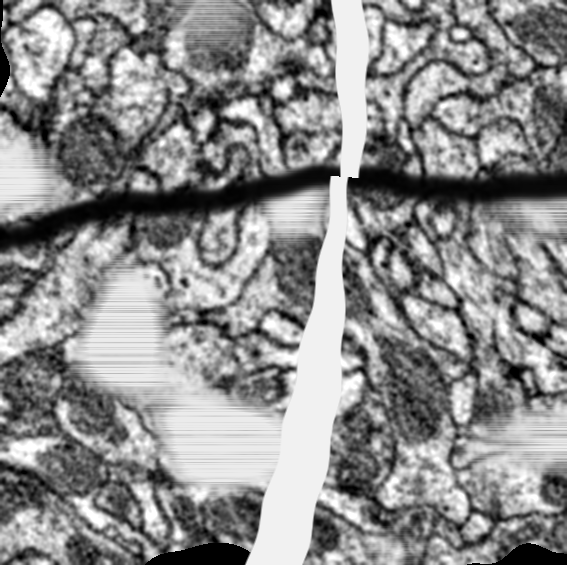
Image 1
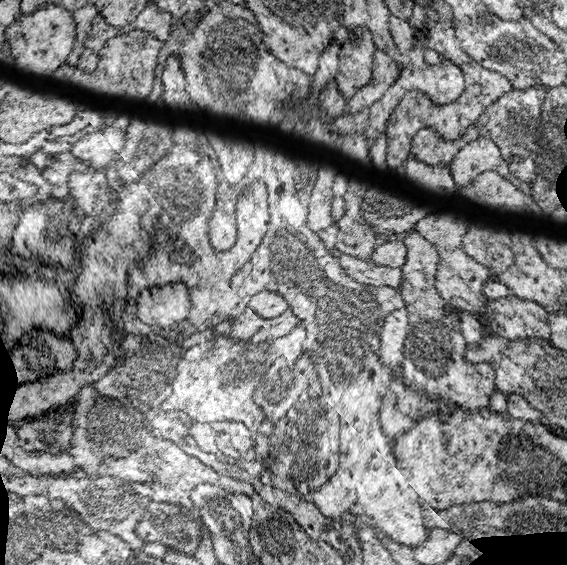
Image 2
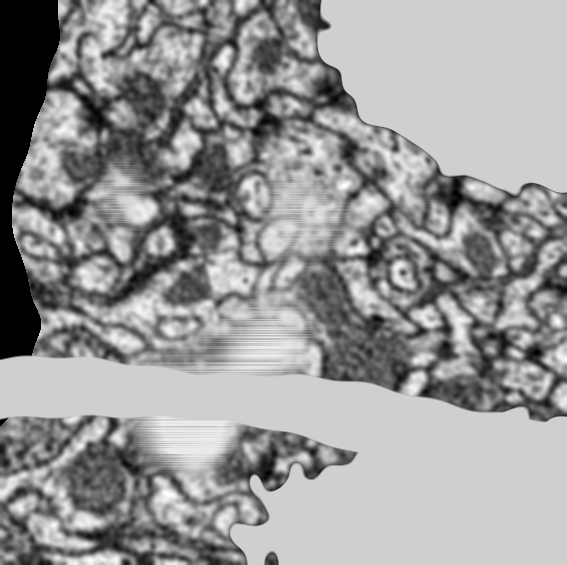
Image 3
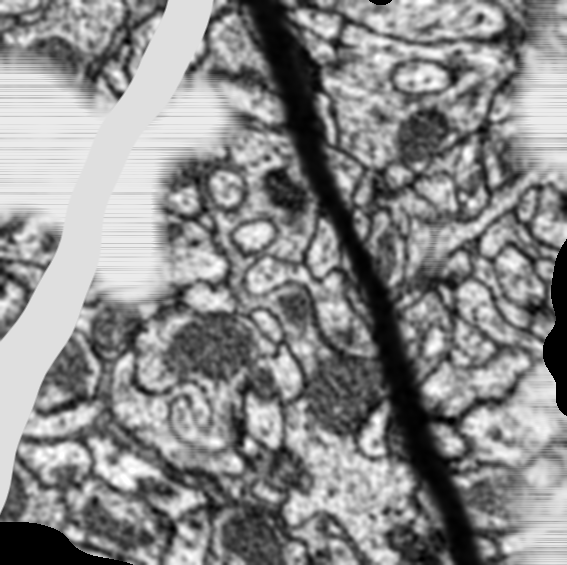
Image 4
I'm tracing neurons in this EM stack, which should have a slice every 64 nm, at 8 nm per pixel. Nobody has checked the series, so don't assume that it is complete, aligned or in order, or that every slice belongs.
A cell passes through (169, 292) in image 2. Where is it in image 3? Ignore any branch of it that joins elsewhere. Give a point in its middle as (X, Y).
(175, 329)

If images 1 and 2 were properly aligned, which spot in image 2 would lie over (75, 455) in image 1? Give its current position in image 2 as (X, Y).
(103, 486)

